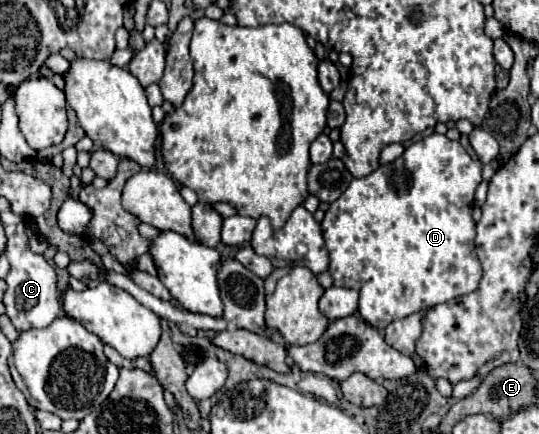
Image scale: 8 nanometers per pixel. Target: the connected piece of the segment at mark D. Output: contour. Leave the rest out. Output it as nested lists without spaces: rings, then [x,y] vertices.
[[[432,134],[408,146],[398,160],[380,166],[366,178],[354,178],[346,192],[330,204],[322,220],[322,234],[330,252],[328,272],[336,286],[358,290],[358,314],[370,326],[384,330],[398,318],[476,290],[482,266],[474,252],[476,224],[472,212],[475,191],[482,182],[482,166],[480,160],[468,156],[460,142]]]

